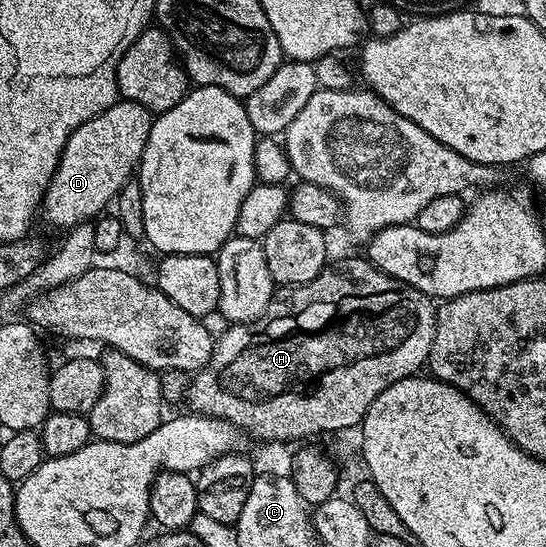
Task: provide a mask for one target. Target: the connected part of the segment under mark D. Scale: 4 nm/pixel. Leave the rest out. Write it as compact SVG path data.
M118 100L111 108L99 112L99 116L79 124L79 128L71 132L59 156L55 176L51 176L51 184L41 200L39 214L45 217L46 224L68 232L75 226L93 222L140 167L153 119L154 115L145 106Z

